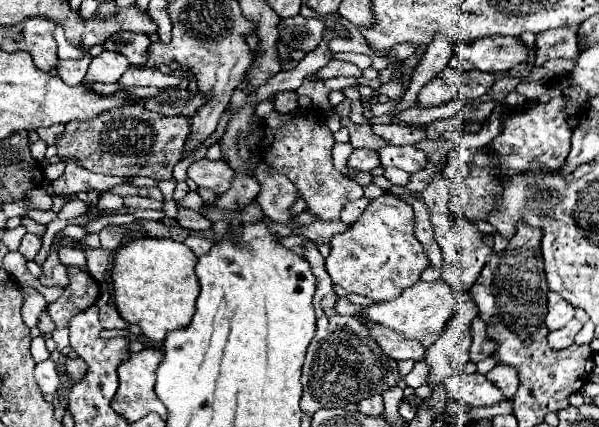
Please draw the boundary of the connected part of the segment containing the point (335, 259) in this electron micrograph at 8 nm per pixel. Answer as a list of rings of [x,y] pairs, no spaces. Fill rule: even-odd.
[[[385,192],[371,200],[357,222],[331,238],[331,254],[325,260],[325,268],[333,284],[341,286],[345,292],[367,296],[373,302],[393,300],[401,290],[413,286],[429,266],[423,244],[415,238],[413,224],[413,208],[399,196]]]

